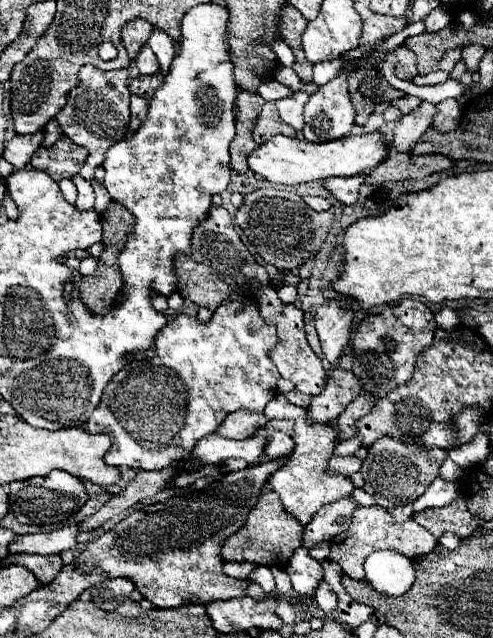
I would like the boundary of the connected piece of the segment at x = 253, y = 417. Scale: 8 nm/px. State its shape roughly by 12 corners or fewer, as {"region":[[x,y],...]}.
{"region":[[236,411],[216,433],[228,439],[252,437],[268,425],[264,413]]}

